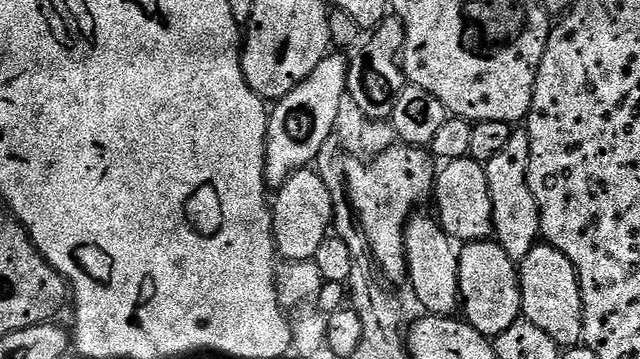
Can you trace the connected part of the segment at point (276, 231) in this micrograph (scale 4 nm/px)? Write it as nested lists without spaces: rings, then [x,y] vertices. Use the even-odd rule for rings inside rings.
[[[311,167],[298,170],[283,184],[275,189],[274,199],[270,204],[272,210],[272,233],[276,243],[276,251],[284,260],[311,260],[318,254],[318,246],[327,240],[332,224],[332,199],[330,190],[326,190],[326,182]]]

